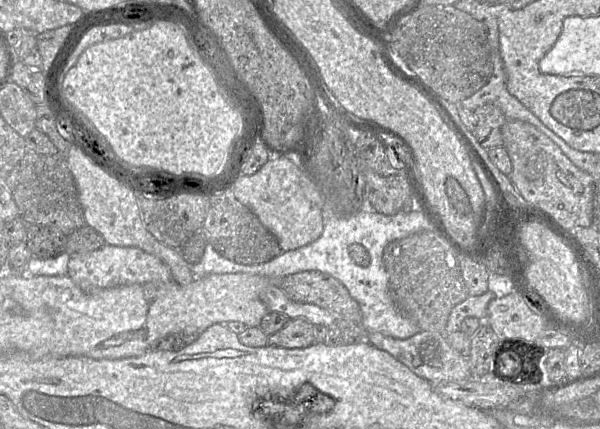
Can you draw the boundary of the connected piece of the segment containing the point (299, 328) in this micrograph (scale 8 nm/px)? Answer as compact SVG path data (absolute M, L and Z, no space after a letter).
M302 318L289 319L282 329L268 336L268 345L287 349L305 348L313 343L314 325Z

